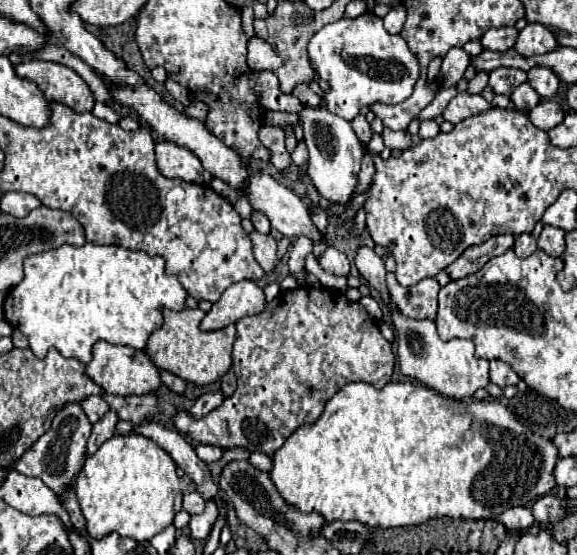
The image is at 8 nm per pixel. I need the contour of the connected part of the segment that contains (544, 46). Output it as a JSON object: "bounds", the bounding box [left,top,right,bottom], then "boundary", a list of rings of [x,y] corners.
{"bounds":[515,24,561,56],"boundary":[[[527,24],[515,44],[515,50],[521,56],[541,56],[547,54],[551,50],[561,48],[555,34],[551,30],[547,30],[547,26],[543,24]]]}

